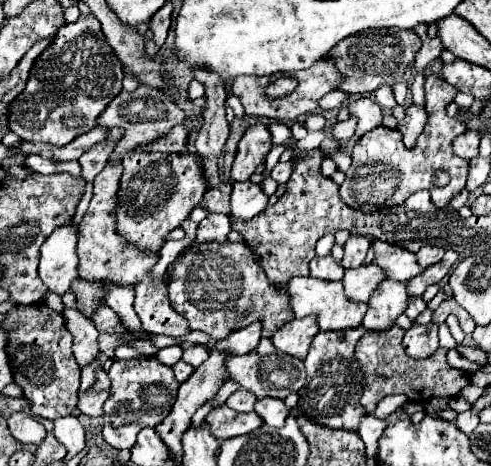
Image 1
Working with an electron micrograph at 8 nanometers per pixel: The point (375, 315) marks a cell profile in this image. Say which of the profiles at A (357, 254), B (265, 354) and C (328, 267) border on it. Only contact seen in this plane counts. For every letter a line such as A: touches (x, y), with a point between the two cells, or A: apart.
A: apart
B: apart
C: apart

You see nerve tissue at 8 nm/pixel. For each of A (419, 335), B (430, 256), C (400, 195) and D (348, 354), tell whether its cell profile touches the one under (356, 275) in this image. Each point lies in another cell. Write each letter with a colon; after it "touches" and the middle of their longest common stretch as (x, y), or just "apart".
A: apart
B: apart
C: apart
D: apart

